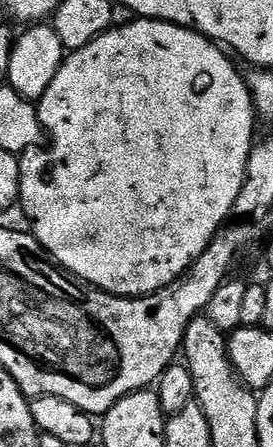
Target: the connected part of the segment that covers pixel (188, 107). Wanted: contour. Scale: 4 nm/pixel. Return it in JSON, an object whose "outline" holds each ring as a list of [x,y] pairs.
{"outline":[[[135,19],[128,27],[111,27],[102,33],[88,47],[73,50],[63,60],[56,79],[48,83],[48,91],[37,101],[38,118],[43,130],[51,137],[50,150],[35,147],[21,154],[20,167],[20,209],[26,212],[28,220],[34,224],[33,236],[47,254],[67,273],[74,273],[82,281],[94,285],[115,297],[146,297],[149,293],[159,293],[192,267],[196,259],[208,247],[208,243],[223,225],[226,224],[232,203],[240,195],[240,187],[246,178],[246,164],[250,151],[256,144],[254,121],[256,110],[250,88],[246,86],[245,76],[225,57],[227,54],[215,42],[197,29],[186,29],[167,21]]]}

